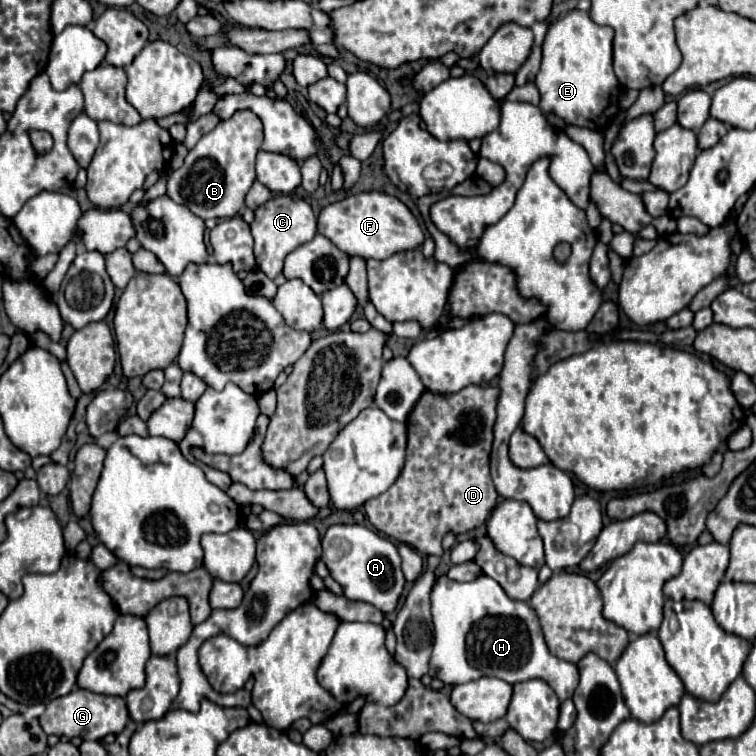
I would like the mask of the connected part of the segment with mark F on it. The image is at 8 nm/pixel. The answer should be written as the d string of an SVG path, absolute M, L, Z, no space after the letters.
M378 191L350 195L342 201L326 205L318 215L318 233L328 237L350 257L358 255L362 259L384 259L400 249L416 249L424 241L424 233L408 207L396 197Z

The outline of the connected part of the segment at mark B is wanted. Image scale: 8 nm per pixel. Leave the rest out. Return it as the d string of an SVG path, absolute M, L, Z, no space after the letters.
M252 111L234 113L228 121L206 133L194 149L190 149L184 165L170 173L168 195L186 205L194 215L206 219L226 219L242 211L246 193L256 181L256 153L260 151L264 139L264 125Z

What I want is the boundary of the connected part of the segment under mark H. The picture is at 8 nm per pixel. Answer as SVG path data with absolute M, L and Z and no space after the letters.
M440 575L432 589L432 619L434 619L434 649L430 657L430 677L438 677L446 685L468 683L486 675L504 679L506 683L542 679L554 689L560 701L572 697L578 685L578 667L550 653L534 609L530 609L526 601L510 599L504 593L504 589L488 575L480 575L468 583L458 583L448 579L446 575Z

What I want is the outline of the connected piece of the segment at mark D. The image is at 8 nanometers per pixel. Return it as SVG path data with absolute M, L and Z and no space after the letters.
M468 385L458 393L434 393L428 389L424 391L406 421L408 447L400 477L388 491L364 503L368 521L380 533L410 545L420 555L442 555L442 539L446 533L464 535L488 521L492 509L498 503L498 493L490 479L490 449L494 441L498 399L500 387L482 385Z

